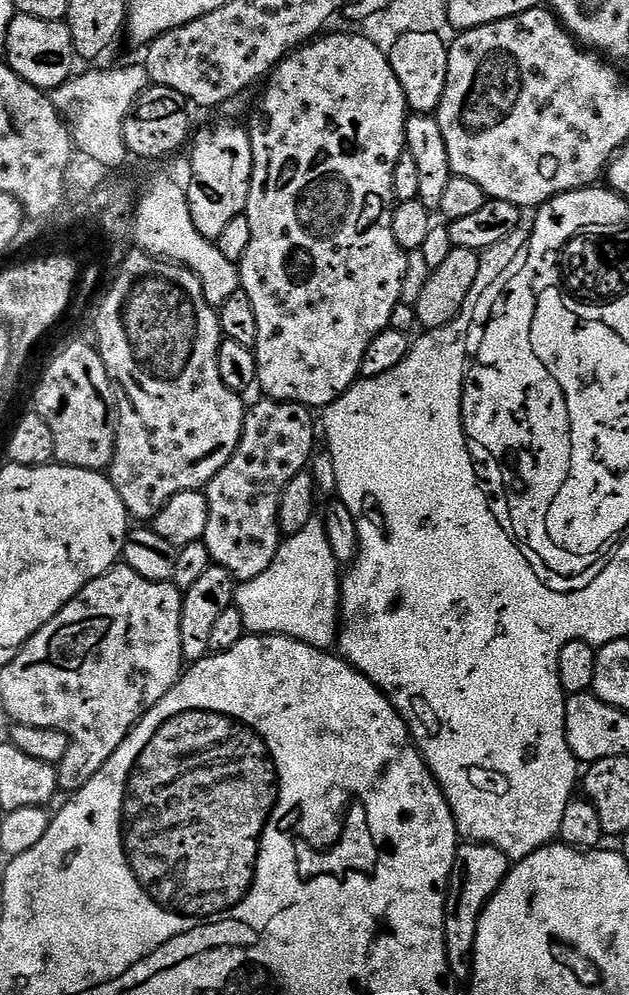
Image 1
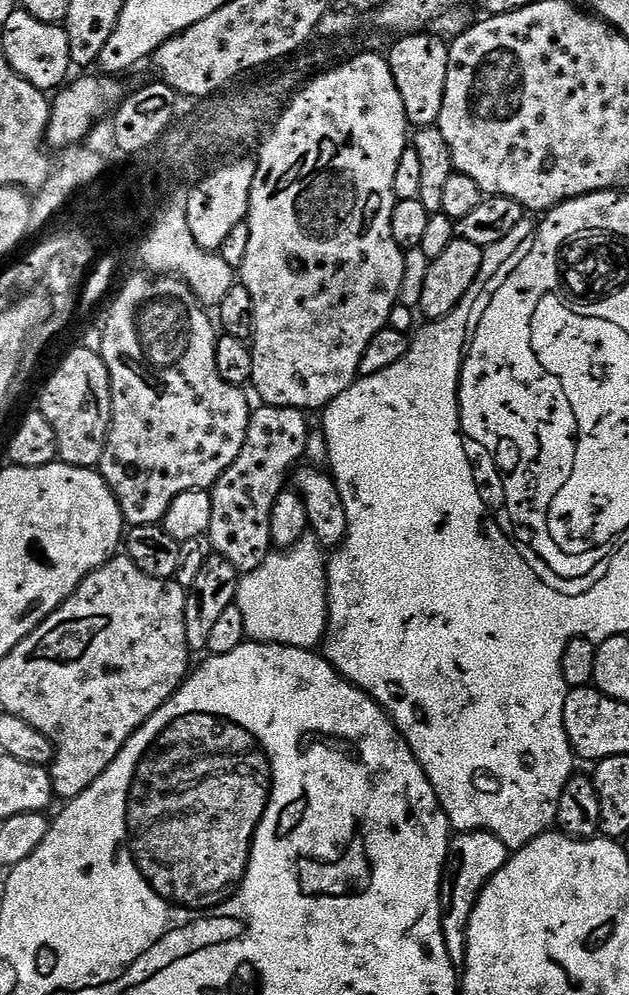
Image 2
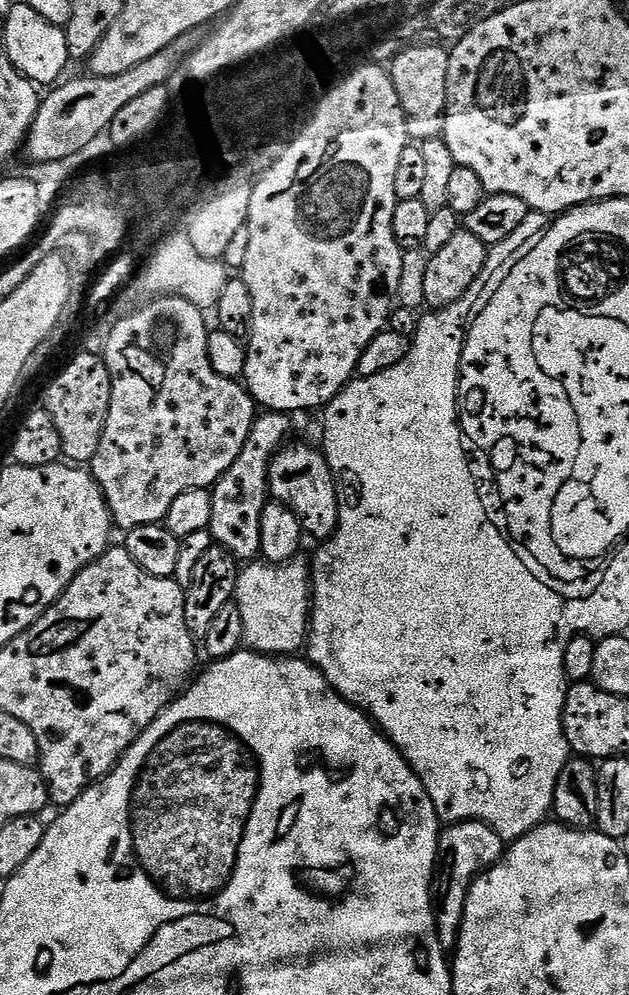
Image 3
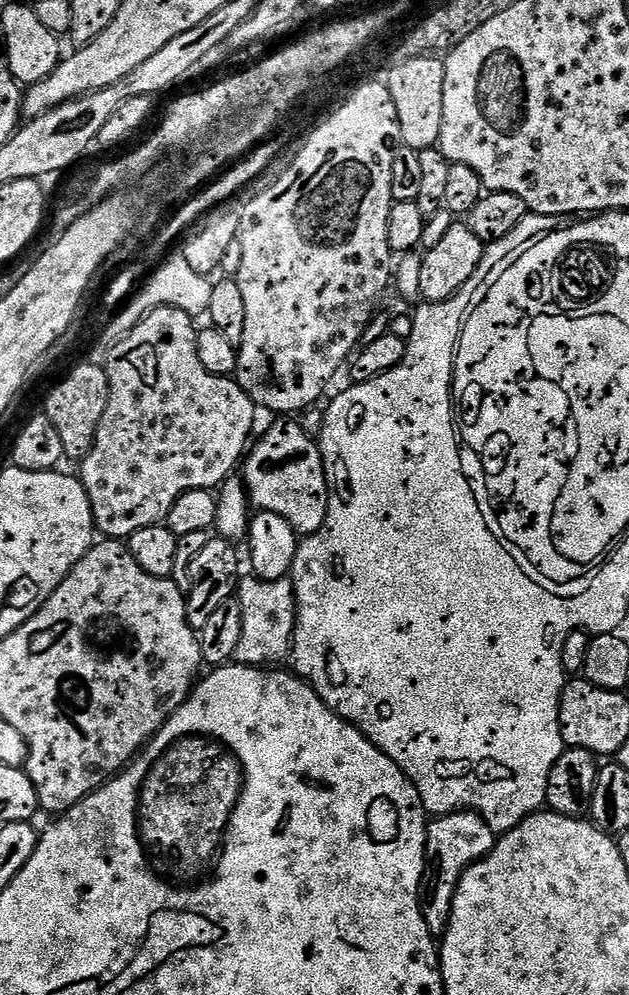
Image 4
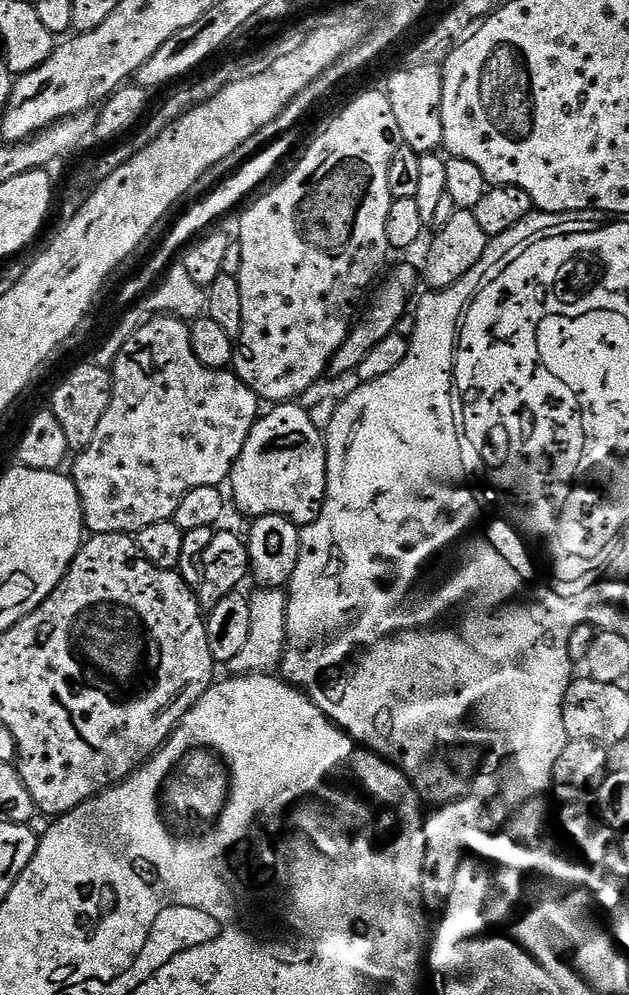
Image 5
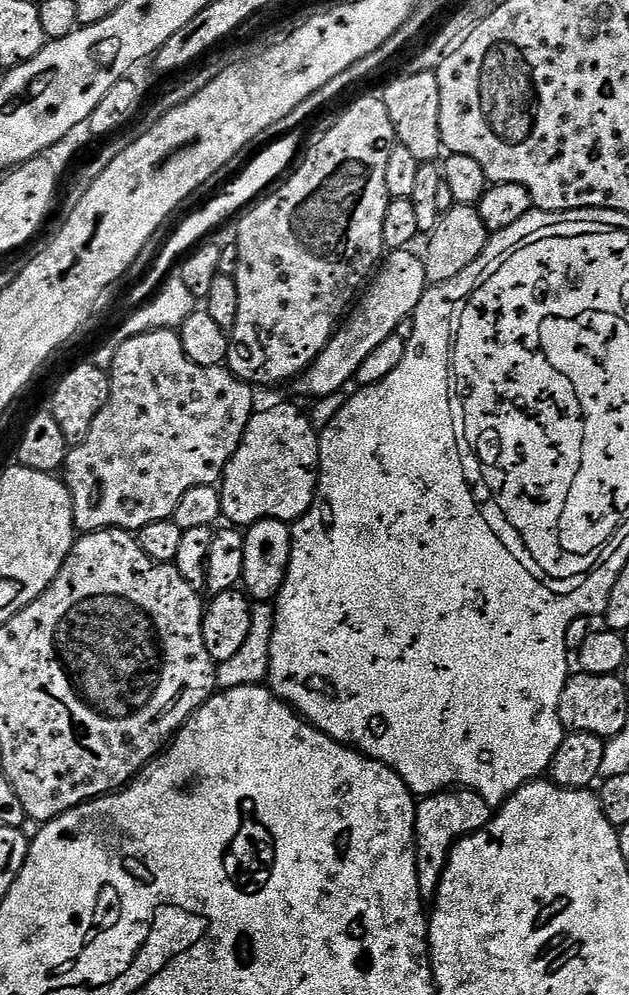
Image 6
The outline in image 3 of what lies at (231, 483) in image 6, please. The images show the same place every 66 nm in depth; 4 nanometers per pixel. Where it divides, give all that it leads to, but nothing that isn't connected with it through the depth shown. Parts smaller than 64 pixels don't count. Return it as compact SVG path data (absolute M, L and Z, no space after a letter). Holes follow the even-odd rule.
M292 442L281 448L268 467L268 490L273 501L294 510L311 539L313 536L316 542L323 542L336 533L341 499L328 458L321 449L311 448L303 442Z

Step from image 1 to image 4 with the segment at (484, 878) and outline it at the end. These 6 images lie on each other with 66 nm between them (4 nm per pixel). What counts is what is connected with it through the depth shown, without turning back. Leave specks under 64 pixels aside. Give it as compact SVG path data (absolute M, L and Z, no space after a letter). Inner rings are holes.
M457 810L445 816L435 817L428 825L428 858L424 870L422 903L424 917L432 935L443 937L448 929L448 919L452 913L452 903L458 890L458 882L464 871L489 856L494 850L498 834L478 812Z

